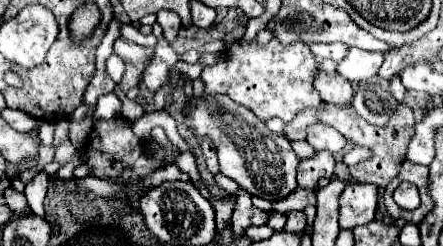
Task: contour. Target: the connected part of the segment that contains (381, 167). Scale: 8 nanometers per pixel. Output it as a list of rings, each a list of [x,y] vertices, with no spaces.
[[[322,103],[318,109],[306,109],[302,113],[298,113],[294,117],[294,121],[286,123],[284,127],[284,137],[288,141],[298,141],[298,139],[304,139],[306,137],[306,127],[312,125],[312,123],[328,123],[330,127],[334,127],[336,131],[340,131],[346,139],[350,139],[352,143],[356,145],[362,145],[362,147],[368,147],[372,149],[372,159],[368,161],[362,161],[362,163],[356,163],[350,167],[350,175],[358,181],[358,183],[374,183],[378,187],[386,187],[394,175],[398,175],[398,169],[402,165],[402,161],[406,159],[404,153],[408,149],[408,131],[412,131],[414,127],[414,115],[412,115],[412,109],[404,103],[398,105],[396,113],[392,115],[392,119],[388,121],[388,125],[384,127],[376,127],[376,125],[370,125],[368,121],[364,121],[352,105],[344,105],[344,107],[336,107],[336,105],[326,105]]]

